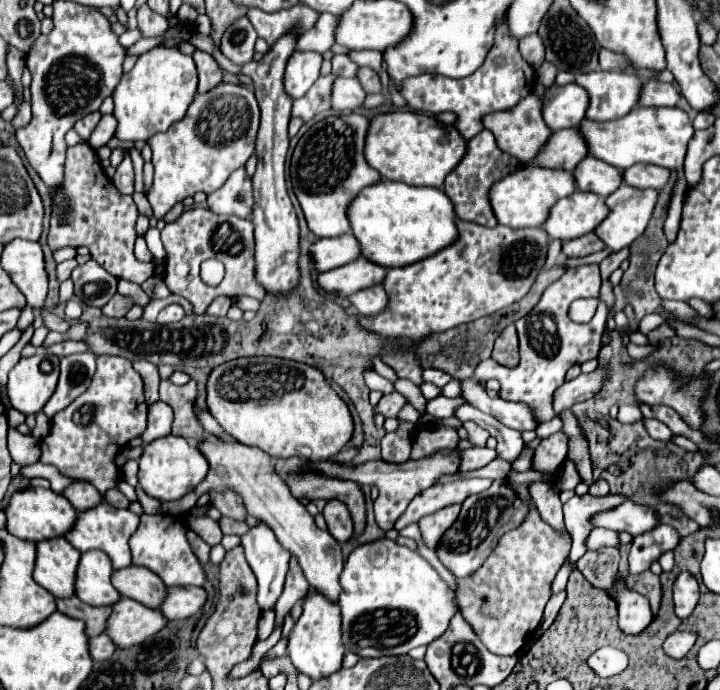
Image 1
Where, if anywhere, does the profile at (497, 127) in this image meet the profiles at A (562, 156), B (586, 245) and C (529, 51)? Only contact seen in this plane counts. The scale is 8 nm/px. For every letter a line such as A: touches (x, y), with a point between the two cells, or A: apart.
A: touches (540, 148)
B: apart
C: apart

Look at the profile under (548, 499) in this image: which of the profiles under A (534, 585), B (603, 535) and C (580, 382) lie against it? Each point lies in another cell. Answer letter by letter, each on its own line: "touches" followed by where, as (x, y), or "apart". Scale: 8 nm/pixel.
A: touches (539, 511)
B: apart
C: apart

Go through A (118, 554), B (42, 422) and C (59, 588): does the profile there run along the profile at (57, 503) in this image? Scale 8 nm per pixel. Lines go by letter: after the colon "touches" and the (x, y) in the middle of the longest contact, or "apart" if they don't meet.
A: touches (73, 524)
B: apart
C: touches (50, 538)

